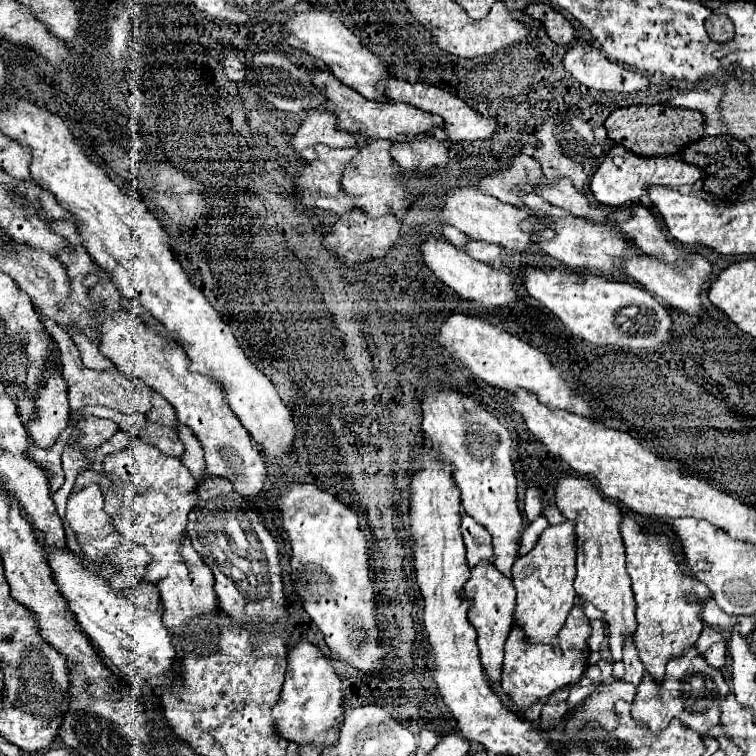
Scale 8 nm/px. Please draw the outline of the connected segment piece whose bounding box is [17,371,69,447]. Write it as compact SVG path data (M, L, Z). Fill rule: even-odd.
M61 371L47 373L45 389L41 389L41 395L37 403L31 403L31 399L17 399L17 407L21 409L21 419L27 427L27 433L31 439L41 447L51 447L57 441L59 431L67 427L69 421L69 401L67 401L67 387L61 377ZM33 407L37 407L37 419L29 423L29 415L33 413Z

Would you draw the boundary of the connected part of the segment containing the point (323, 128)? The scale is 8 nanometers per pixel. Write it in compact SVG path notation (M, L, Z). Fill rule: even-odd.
M317 109L307 115L303 125L293 137L293 145L307 161L315 159L315 145L325 143L329 147L355 147L355 137L337 129L337 117L331 111Z

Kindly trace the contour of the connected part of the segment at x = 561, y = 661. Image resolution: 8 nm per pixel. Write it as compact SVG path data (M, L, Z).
M579 605L573 607L569 619L565 621L565 627L557 635L561 655L557 655L551 645L531 643L525 637L525 631L515 623L505 643L505 659L501 671L503 691L515 701L515 705L519 705L519 709L529 709L535 699L549 697L553 691L577 683L589 665L589 645L587 645L589 635L591 635L591 623Z

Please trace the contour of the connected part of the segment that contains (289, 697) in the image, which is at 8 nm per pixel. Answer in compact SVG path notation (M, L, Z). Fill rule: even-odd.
M301 639L287 653L287 679L283 683L281 699L277 707L273 707L277 731L299 745L317 743L323 747L323 743L335 743L337 723L341 721L341 697L341 679L333 669L331 659L325 657L317 645Z

